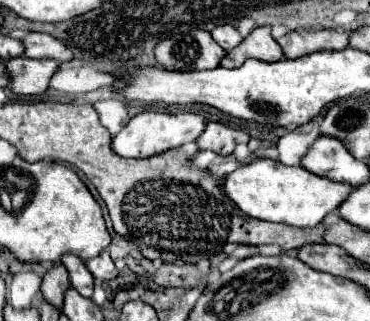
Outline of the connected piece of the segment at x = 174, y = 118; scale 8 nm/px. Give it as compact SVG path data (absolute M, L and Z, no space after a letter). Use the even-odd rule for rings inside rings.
M143 111L135 115L115 137L113 137L113 151L125 159L147 159L153 155L161 155L169 149L177 149L183 143L195 141L205 129L205 119L199 113L159 113Z

